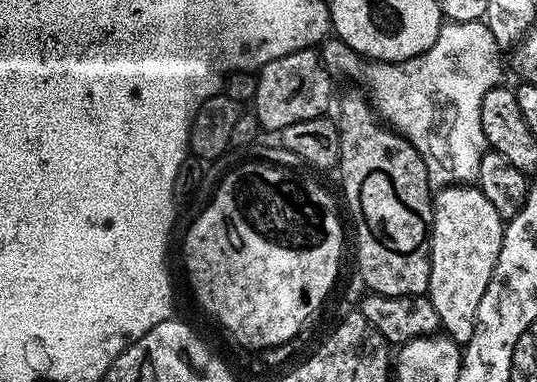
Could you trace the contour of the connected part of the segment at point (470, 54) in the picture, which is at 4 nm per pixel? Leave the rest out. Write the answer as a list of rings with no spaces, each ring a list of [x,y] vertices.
[[[473,20],[459,24],[443,23],[437,42],[428,50],[424,50],[424,54],[407,60],[369,64],[337,38],[327,39],[321,45],[320,55],[323,64],[331,73],[343,72],[344,75],[366,84],[365,91],[374,111],[417,150],[428,170],[430,183],[435,189],[447,188],[449,184],[468,184],[477,181],[480,162],[488,150],[484,126],[480,122],[482,99],[484,94],[488,94],[488,90],[503,83],[501,56],[504,56],[504,52],[499,48],[492,30],[485,22]]]

